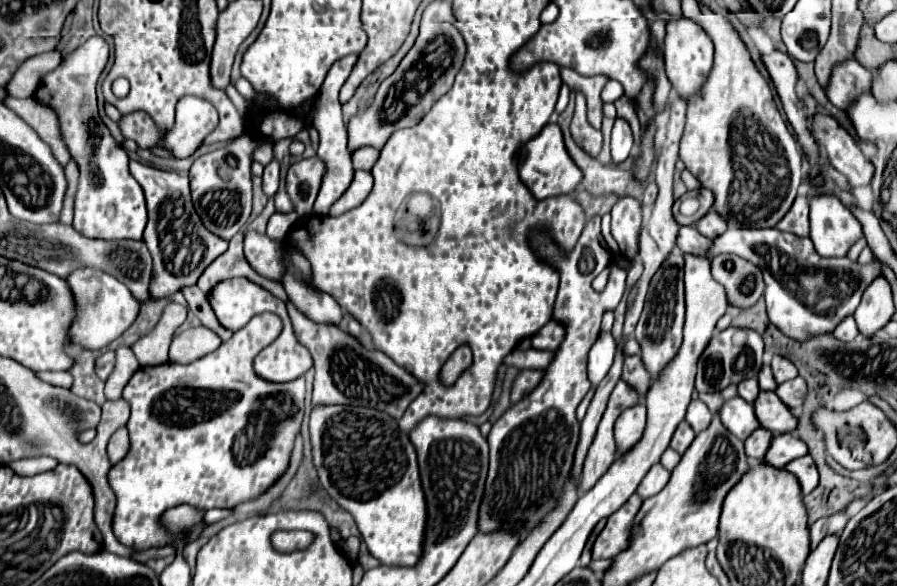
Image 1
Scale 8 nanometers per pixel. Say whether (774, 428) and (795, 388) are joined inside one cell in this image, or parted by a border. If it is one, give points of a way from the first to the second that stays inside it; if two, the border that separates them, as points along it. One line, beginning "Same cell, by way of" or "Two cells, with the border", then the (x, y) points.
Two cells, with the border (774, 391), (774, 393), (776, 393), (776, 395), (779, 397), (779, 400), (784, 405), (787, 405), (787, 408), (790, 408), (791, 412), (796, 414)

